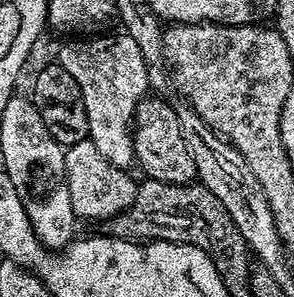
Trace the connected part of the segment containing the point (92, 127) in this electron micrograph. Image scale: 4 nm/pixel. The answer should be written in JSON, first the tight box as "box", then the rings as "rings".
{"box":[58,31,149,169],"rings":[[[123,31],[112,33],[109,37],[105,35],[88,35],[83,39],[68,39],[64,46],[60,49],[60,57],[58,64],[66,71],[70,71],[70,75],[74,75],[74,83],[78,83],[78,91],[82,91],[82,103],[86,103],[86,119],[88,120],[88,140],[94,143],[94,147],[98,147],[98,151],[102,151],[102,155],[106,155],[106,159],[110,159],[110,163],[114,163],[119,169],[128,169],[135,162],[136,152],[134,151],[134,143],[132,142],[132,120],[136,114],[138,103],[149,92],[148,68],[146,67],[146,59],[142,59],[142,47],[138,47],[138,43],[134,43],[134,39],[130,39],[130,35]]]}

